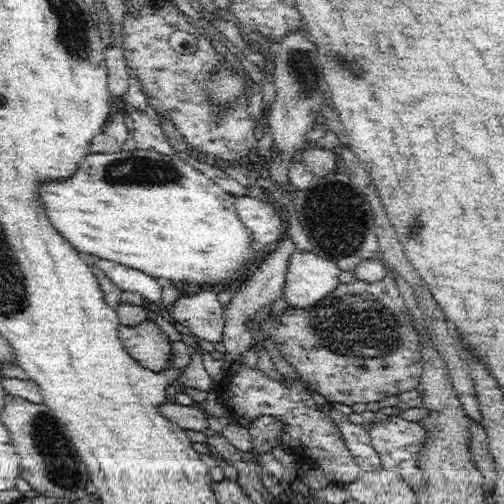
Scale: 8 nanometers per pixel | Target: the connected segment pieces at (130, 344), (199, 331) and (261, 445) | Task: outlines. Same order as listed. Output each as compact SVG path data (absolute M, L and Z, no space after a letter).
M146 319L138 326L120 324L118 332L128 354L144 368L158 373L170 368L172 344L155 321Z
M200 290L185 299L176 299L165 315L188 333L200 338L207 347L221 342L224 306L218 301L217 290Z
M263 415L254 420L248 430L253 446L251 452L260 456L276 448L284 430L284 423L271 415Z

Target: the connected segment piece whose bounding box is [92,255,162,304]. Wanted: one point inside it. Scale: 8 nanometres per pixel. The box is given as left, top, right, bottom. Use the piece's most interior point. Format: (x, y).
(126, 278)

